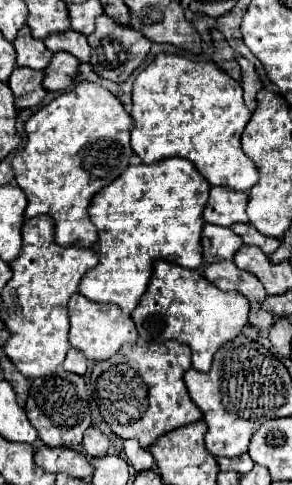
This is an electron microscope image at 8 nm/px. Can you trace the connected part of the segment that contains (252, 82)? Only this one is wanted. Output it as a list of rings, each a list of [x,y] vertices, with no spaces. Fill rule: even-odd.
[[[240,54],[236,56],[236,60],[238,60],[240,68],[242,68],[242,90],[244,90],[244,102],[246,102],[246,106],[248,106],[250,110],[254,110],[254,108],[256,108],[256,94],[258,94],[258,90],[262,88],[262,82],[260,82],[260,78],[258,78],[258,74],[256,74],[252,62],[248,62],[248,60],[242,58]]]

